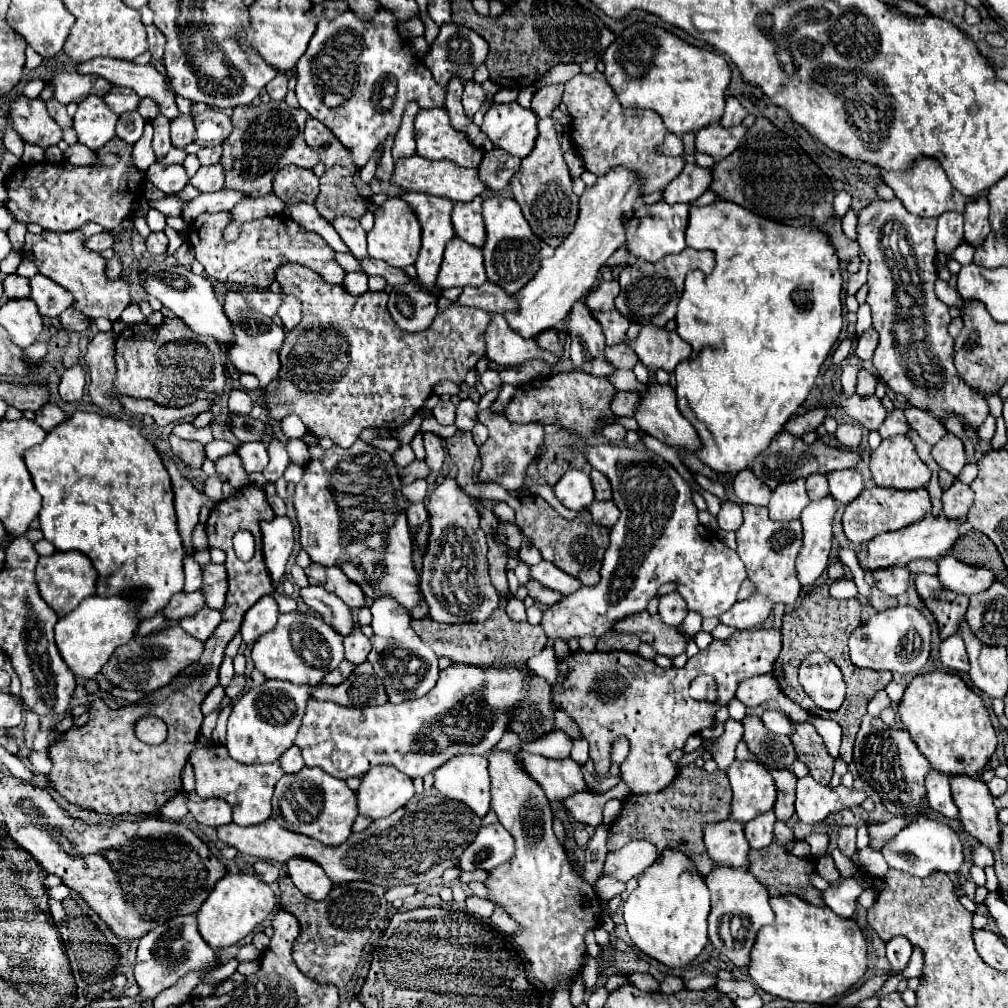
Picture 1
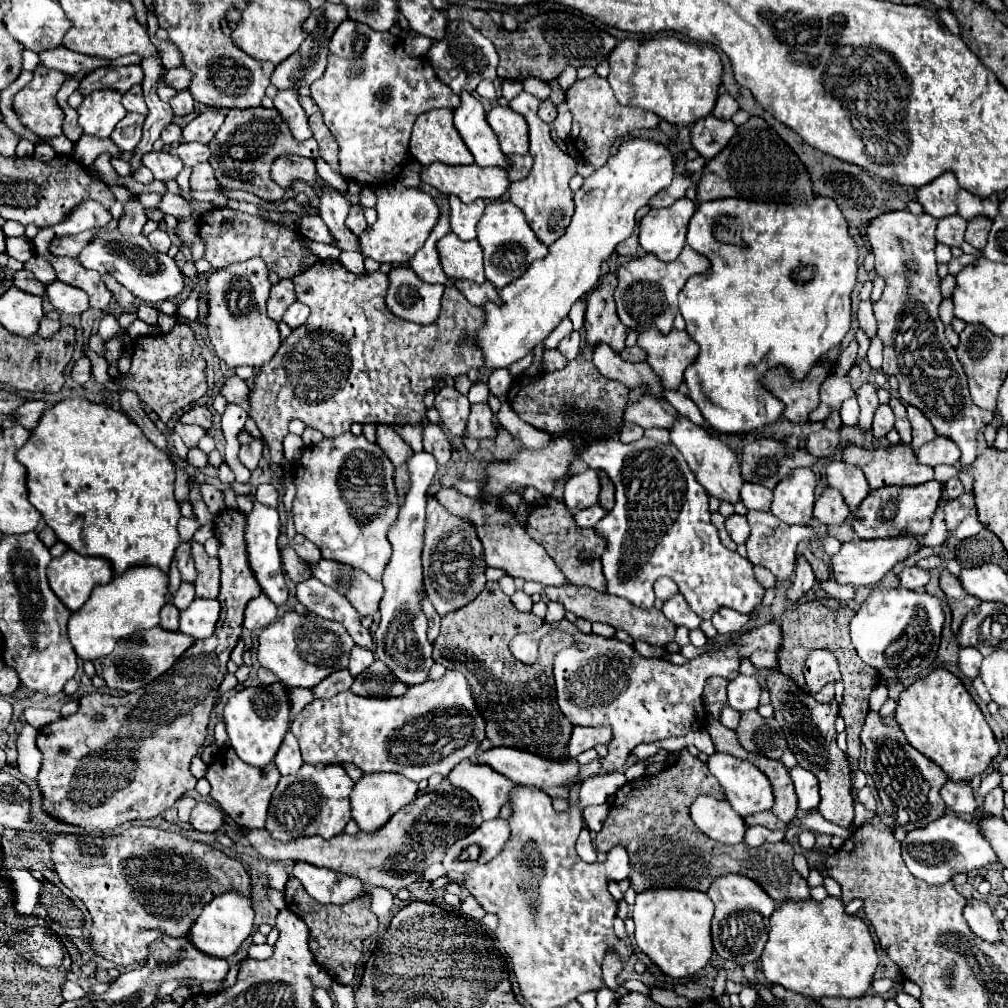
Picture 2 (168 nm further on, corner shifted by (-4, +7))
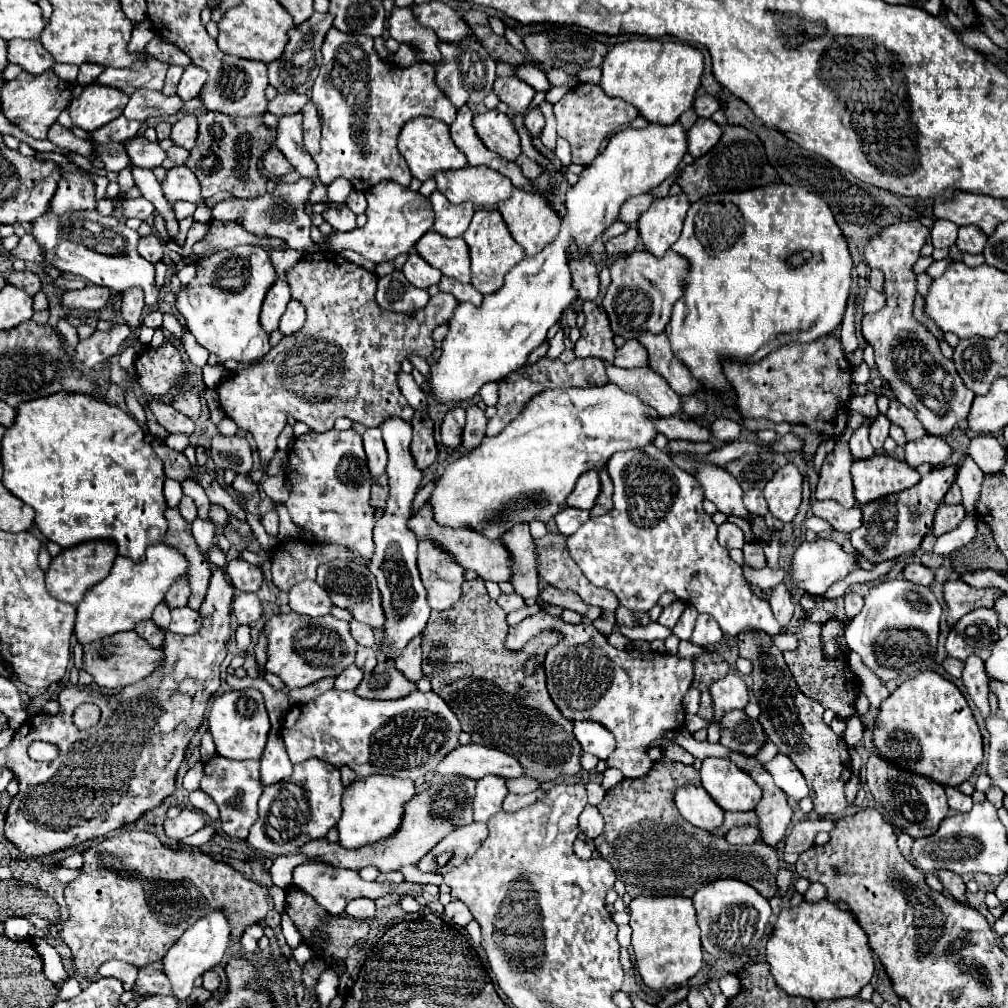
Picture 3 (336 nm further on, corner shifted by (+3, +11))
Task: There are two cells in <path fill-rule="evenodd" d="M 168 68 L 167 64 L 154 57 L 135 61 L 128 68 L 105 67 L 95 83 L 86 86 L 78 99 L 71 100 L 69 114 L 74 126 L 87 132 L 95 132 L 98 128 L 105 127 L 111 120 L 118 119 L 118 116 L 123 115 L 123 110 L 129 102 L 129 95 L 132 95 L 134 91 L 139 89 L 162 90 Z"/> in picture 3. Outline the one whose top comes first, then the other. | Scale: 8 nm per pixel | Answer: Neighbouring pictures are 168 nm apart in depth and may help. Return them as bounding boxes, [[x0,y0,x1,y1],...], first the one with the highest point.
[[95,57,168,95],[69,83,129,132]]

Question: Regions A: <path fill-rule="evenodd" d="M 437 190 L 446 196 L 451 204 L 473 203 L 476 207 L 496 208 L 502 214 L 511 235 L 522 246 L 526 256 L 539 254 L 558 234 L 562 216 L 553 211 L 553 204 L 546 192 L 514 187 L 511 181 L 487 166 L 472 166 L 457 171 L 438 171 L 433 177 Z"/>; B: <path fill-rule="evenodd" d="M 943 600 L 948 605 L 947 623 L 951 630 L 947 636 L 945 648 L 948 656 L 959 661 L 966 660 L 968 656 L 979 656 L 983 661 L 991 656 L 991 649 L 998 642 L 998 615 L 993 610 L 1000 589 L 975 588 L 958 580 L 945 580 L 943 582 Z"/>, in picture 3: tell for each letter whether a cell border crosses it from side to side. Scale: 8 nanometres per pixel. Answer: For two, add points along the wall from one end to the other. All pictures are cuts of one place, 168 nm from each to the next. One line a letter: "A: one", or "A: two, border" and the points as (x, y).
A: two, border (515, 187), (510, 192), (510, 195), (499, 202), (496, 207)
B: two, border (992, 608), (976, 607), (968, 611), (951, 627)

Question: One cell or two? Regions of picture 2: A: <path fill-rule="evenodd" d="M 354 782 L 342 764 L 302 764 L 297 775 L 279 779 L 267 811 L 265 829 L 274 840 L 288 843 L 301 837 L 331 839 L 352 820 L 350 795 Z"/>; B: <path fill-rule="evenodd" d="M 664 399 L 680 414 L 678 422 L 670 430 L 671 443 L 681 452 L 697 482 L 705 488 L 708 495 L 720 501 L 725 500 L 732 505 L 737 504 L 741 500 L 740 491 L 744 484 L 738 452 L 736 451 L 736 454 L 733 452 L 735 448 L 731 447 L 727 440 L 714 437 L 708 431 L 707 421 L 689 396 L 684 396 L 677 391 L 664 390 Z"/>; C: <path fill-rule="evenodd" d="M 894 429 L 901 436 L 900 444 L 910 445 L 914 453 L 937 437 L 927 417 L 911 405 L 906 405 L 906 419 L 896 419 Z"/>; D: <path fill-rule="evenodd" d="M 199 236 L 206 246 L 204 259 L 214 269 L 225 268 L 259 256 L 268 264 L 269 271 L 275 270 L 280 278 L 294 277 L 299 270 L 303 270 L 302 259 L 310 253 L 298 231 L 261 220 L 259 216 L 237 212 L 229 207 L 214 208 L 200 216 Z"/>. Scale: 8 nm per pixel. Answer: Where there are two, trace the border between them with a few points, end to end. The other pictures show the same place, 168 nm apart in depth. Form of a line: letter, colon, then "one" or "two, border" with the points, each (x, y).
A: one
B: two, border (680, 417), (687, 417), (697, 425), (706, 428)
C: two, border (905, 419), (908, 421), (911, 431), (910, 444)
D: one

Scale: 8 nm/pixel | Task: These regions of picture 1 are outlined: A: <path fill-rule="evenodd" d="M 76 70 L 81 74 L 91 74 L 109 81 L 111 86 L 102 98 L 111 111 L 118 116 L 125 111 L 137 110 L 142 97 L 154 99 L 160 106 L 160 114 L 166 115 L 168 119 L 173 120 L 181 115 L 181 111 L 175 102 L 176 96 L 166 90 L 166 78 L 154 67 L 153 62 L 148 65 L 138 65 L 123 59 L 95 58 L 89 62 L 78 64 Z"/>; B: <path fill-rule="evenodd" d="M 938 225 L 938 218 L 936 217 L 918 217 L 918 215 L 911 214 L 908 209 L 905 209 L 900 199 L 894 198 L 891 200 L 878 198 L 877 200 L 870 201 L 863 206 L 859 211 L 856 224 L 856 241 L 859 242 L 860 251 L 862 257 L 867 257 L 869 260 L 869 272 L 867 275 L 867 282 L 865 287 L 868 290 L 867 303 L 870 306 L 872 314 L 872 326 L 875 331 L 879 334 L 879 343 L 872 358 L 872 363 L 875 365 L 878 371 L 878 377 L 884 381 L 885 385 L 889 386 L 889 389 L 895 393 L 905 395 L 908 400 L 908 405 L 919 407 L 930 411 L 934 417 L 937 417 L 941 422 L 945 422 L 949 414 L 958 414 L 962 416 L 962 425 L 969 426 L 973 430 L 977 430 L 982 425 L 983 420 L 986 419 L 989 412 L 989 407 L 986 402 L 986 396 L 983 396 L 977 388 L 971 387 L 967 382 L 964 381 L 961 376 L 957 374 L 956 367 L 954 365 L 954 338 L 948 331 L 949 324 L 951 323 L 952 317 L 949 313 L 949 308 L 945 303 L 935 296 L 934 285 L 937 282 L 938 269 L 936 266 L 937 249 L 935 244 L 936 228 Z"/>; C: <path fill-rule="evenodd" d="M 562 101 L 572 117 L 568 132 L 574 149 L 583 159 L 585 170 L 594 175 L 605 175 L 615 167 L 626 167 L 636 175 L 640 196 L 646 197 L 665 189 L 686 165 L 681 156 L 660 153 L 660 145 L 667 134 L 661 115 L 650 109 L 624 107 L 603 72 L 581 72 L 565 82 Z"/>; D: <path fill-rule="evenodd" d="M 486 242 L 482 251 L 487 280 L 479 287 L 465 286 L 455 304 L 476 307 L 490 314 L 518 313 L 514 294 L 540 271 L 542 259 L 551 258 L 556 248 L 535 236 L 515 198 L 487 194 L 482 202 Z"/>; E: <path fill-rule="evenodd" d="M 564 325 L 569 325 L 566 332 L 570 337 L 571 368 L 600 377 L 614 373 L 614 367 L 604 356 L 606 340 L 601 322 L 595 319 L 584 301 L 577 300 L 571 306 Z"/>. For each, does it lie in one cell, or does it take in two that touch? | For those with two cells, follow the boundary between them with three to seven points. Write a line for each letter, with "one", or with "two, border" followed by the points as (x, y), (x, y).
A: two, border (111, 85), (118, 84), (129, 87), (139, 98)
B: one
C: one
D: two, border (488, 280), (494, 282), (513, 296)
E: one

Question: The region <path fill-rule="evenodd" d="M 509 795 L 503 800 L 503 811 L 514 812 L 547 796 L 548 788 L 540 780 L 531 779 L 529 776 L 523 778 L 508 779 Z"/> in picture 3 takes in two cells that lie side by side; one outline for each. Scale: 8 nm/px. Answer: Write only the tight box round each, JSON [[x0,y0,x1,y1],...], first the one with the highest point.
[[507,776,545,795],[503,787,548,813]]

